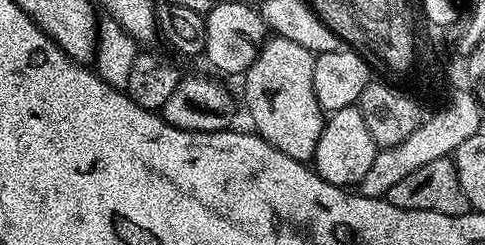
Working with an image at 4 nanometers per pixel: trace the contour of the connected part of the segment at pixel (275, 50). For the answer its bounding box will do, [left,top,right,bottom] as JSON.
[246,36,324,163]

